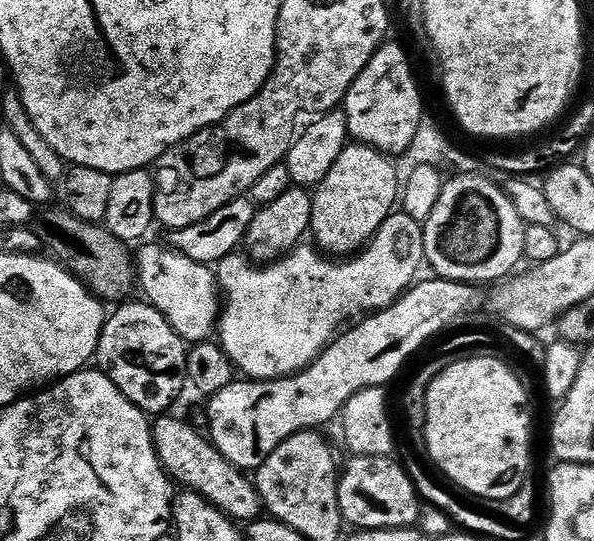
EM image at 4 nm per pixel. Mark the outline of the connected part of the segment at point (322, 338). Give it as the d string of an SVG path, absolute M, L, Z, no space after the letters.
M403 211L394 212L389 216L387 221L380 226L376 234L373 235L369 244L366 246L365 254L367 253L367 263L377 271L382 271L385 275L365 275L365 263L361 260L361 257L351 257L348 259L334 259L324 254L321 254L314 246L299 245L295 247L288 255L282 256L271 264L266 264L262 267L254 267L248 263L248 260L239 253L228 255L220 260L215 267L215 279L223 294L223 312L219 317L218 324L218 338L221 346L225 351L225 355L232 360L234 368L241 370L246 374L246 378L253 381L264 381L266 379L280 379L288 378L291 375L297 374L298 371L305 370L310 363L314 361L321 354L322 351L328 347L332 342L334 335L344 326L343 322L349 320L351 317L358 318L360 315L367 315L374 311L380 311L385 307L389 307L397 298L408 290L408 287L412 284L412 277L407 274L413 272L418 265L422 264L424 256L424 243L422 241L421 232L423 230L422 224L415 221L409 215Z

